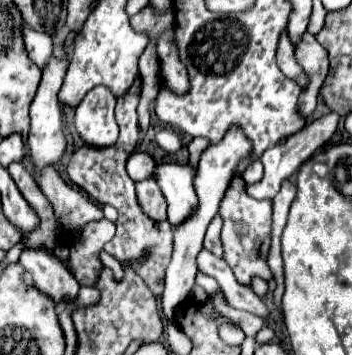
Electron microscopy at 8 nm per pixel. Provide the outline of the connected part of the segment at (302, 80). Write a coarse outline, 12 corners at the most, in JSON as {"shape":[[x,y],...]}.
{"shape":[[281,33],[277,65],[281,73],[301,89],[309,77],[297,63],[289,35]]}

